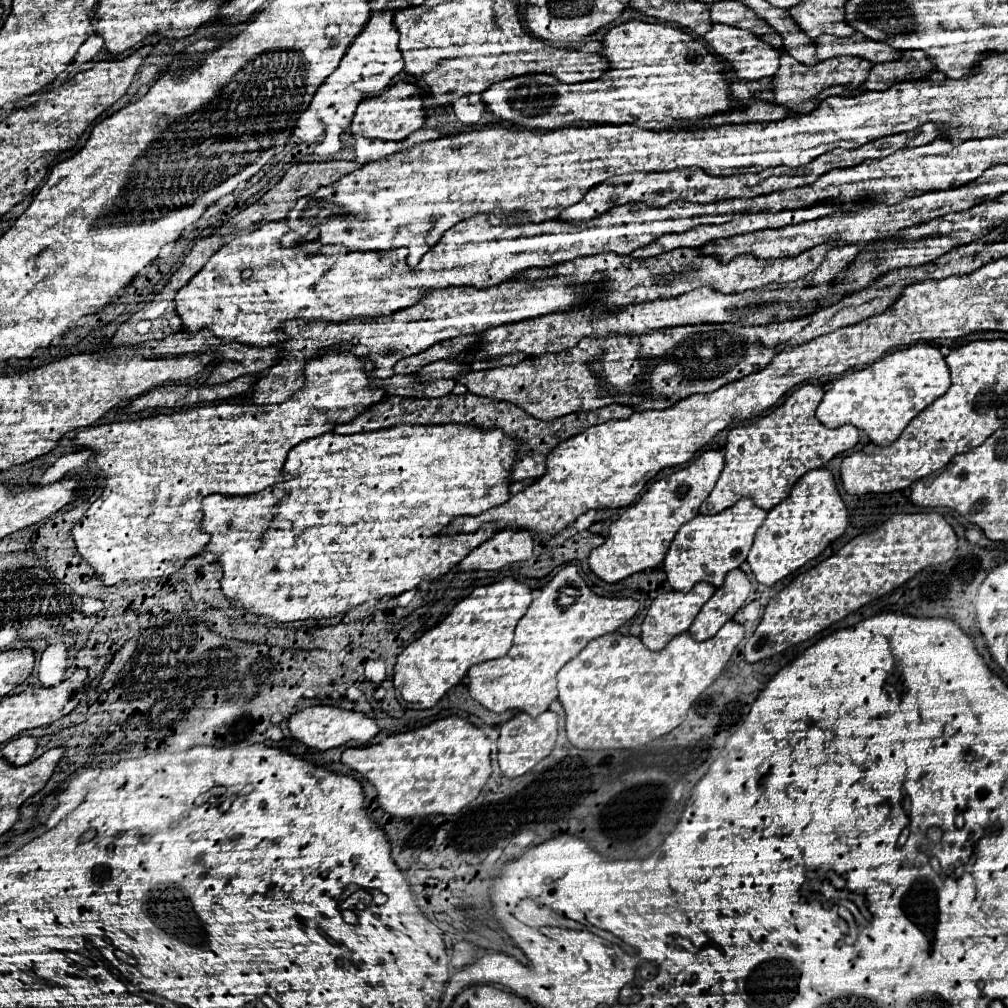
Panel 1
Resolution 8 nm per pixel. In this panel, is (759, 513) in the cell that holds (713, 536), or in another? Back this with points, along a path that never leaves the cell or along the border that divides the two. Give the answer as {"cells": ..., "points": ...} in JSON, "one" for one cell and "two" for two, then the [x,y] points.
{"cells":"one","points":[[733,533]]}

